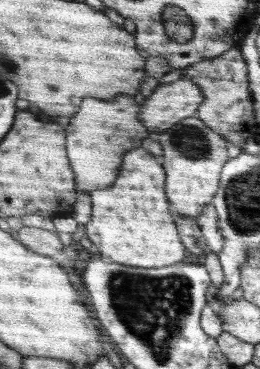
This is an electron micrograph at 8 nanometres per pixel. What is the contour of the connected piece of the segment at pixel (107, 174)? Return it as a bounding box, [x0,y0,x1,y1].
[66,94,152,193]

